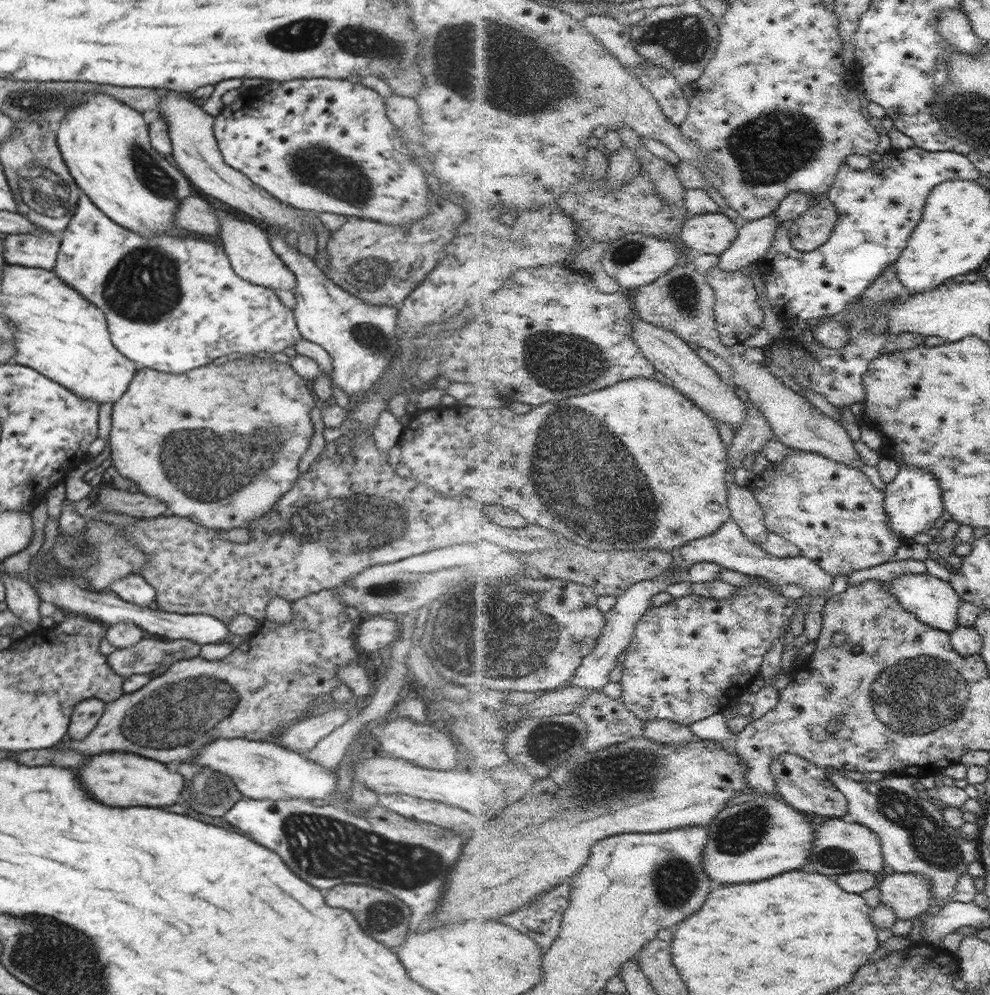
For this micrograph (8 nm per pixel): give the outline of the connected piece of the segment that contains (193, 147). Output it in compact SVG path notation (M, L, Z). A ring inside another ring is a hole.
M167 91L166 96L159 102L159 114L168 123L173 148L171 161L184 173L197 194L218 198L238 211L256 218L255 222L266 222L268 226L282 230L284 234L290 228L298 235L306 230L313 230L316 234L298 208L280 202L254 184L245 174L224 162L214 134L215 116L203 111L202 107L196 105L194 100L187 99L186 95L174 91Z

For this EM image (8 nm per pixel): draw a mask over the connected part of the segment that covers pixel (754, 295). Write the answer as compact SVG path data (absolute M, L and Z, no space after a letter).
M714 266L705 276L710 286L713 286L716 291L715 312L722 340L728 346L734 346L734 344L744 344L746 340L756 336L764 326L766 316L764 316L762 305L760 306L758 302L758 290L756 290L754 280L751 277L742 276L741 272L730 272L719 266Z

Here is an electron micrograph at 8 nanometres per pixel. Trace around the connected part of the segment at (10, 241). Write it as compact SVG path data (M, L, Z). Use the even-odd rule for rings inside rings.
M52 233L4 234L1 239L6 263L53 270L61 241Z

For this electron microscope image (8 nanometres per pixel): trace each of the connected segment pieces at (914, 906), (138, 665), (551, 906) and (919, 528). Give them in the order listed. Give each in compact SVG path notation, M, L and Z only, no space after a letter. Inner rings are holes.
M888 873L879 888L882 906L892 906L902 920L915 920L934 902L931 882L918 873Z
M142 639L128 648L116 649L107 656L112 670L121 677L141 675L158 670L162 664L196 657L201 644L186 639L166 641Z
M571 880L542 896L538 896L537 900L530 907L512 912L508 919L503 921L508 921L510 925L515 926L518 930L525 932L528 936L533 936L546 950L549 950L561 935L563 920L571 906L572 893L573 886Z
M912 465L901 467L900 474L896 480L888 485L886 508L890 515L891 527L900 535L909 537L918 536L918 532L926 532L936 518L942 514L942 499L944 493L937 476L925 468Z

